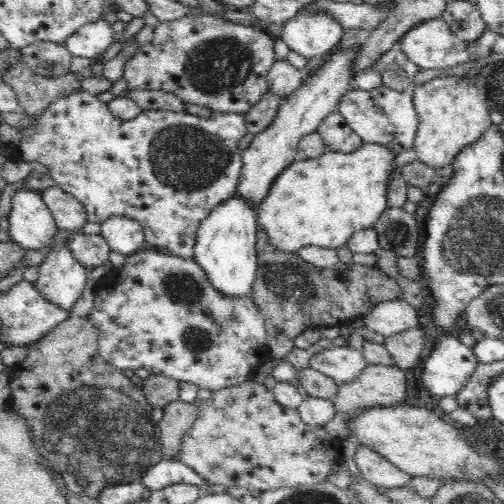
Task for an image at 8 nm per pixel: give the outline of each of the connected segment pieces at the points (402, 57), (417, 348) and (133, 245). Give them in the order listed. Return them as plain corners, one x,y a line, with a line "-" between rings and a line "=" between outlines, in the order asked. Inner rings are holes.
396,46
386,50
374,62
372,70
382,76
384,88
390,88
390,90
396,90
396,92
404,92
408,88
414,88
416,76
422,72
422,68
416,66
414,62
410,62
408,56
402,50
398,50
=
418,326
416,330
406,330
400,334
392,334
392,338
384,338
384,346
392,356
392,364
406,372
420,362
420,354
426,346
426,334
=
110,216
106,222
102,222
102,236
120,256
138,252
138,248
146,242
144,226
124,216

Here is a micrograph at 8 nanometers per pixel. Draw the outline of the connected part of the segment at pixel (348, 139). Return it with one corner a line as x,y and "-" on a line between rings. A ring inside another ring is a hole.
336,110
318,128
328,152
352,154
364,146
364,140
346,124
346,118

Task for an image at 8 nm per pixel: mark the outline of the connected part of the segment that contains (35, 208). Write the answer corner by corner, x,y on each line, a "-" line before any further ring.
18,188
12,194
8,224
12,242
22,246
24,250
46,248
48,240
58,230
50,208
42,200
42,194
26,188

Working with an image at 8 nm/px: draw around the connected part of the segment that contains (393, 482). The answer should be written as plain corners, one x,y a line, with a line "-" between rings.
358,448
354,454
356,466
360,470
360,476
364,476
368,482
372,482
378,488
404,488
410,480
406,472
390,464
386,458
374,454
368,448

